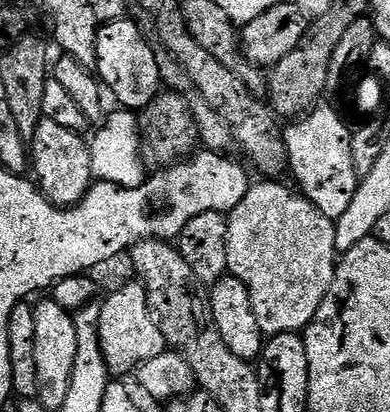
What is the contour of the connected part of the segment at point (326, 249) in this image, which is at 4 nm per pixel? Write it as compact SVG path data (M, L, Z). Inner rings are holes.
M273 179L262 180L262 185L250 184L243 203L227 215L227 263L229 273L238 277L251 295L255 319L259 319L262 334L297 333L310 325L319 311L327 291L337 274L339 250L335 241L337 230L334 218L323 215L300 192L288 189Z

